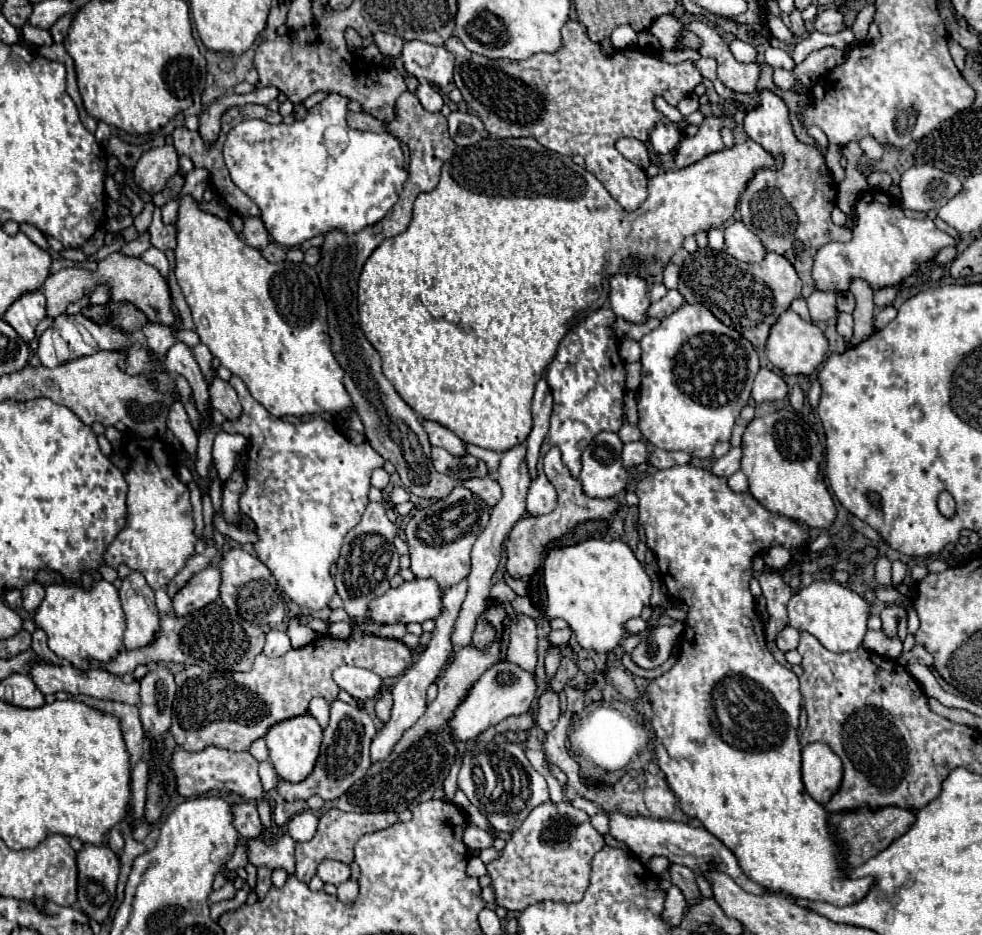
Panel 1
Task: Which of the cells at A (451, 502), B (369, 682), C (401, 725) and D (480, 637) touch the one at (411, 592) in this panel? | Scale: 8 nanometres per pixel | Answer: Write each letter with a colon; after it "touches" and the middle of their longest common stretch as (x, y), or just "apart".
A: touches (432, 578)
B: apart
C: touches (442, 605)
D: apart

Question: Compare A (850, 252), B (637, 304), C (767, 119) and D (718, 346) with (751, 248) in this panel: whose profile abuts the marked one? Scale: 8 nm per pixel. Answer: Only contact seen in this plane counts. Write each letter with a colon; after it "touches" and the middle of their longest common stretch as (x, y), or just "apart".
A: apart
B: apart
C: touches (755, 235)
D: apart

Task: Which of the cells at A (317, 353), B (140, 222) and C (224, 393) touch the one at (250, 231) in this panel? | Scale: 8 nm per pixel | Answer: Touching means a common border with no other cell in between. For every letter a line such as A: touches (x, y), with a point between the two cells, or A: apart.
A: touches (250, 245)
B: apart
C: apart

